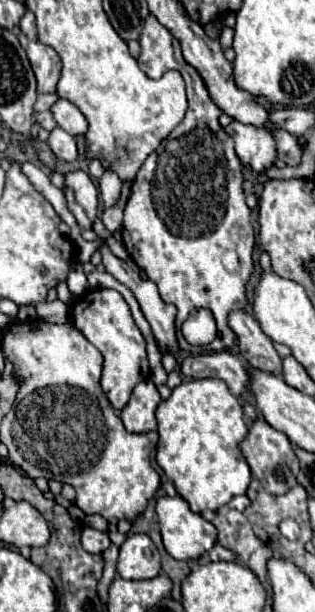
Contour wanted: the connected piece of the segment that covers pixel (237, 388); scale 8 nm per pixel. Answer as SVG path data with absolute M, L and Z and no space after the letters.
M215 352L215 354L199 354L199 356L187 356L181 362L181 372L189 378L219 378L227 384L233 396L247 400L247 370L245 364L229 354L229 352Z

